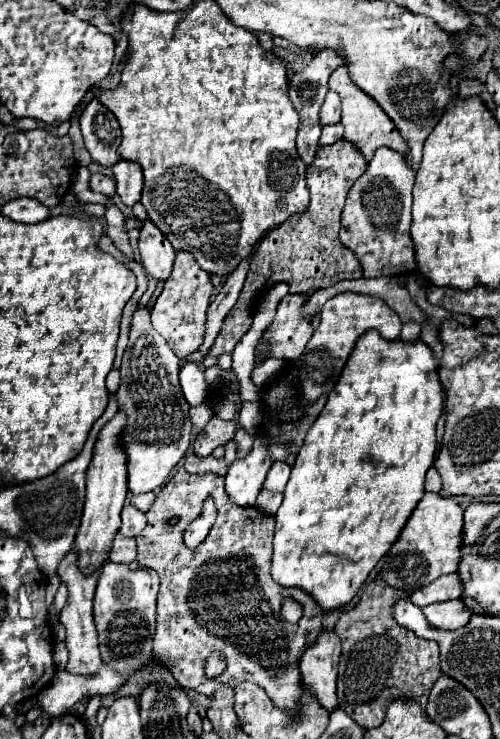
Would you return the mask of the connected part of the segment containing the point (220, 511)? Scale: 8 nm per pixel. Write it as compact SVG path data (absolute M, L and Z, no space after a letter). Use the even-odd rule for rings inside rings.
M183 467L175 473L175 477L163 485L157 493L155 503L145 513L147 527L137 537L137 563L157 571L161 579L159 599L157 599L157 631L153 639L153 655L159 655L169 661L171 673L177 683L185 689L193 689L205 697L213 697L213 691L221 687L221 683L229 683L229 687L237 687L237 683L253 681L265 689L269 699L275 707L287 711L291 717L299 717L301 705L301 673L299 673L299 659L303 651L313 645L321 633L321 607L301 589L287 589L273 581L269 567L271 567L271 543L273 543L273 529L275 519L271 515L261 513L255 507L237 507L229 503L225 493L223 477L213 473L209 475L191 475ZM207 497L213 497L217 507L217 519L207 535L207 539L195 549L187 549L183 543L185 527L201 515L201 507ZM179 515L179 523L175 527L167 525L167 519ZM287 597L293 597L303 607L303 617L297 623L289 623L281 617L281 605ZM213 651L221 651L227 659L227 669L217 679L207 679L203 673L203 663L207 655Z

